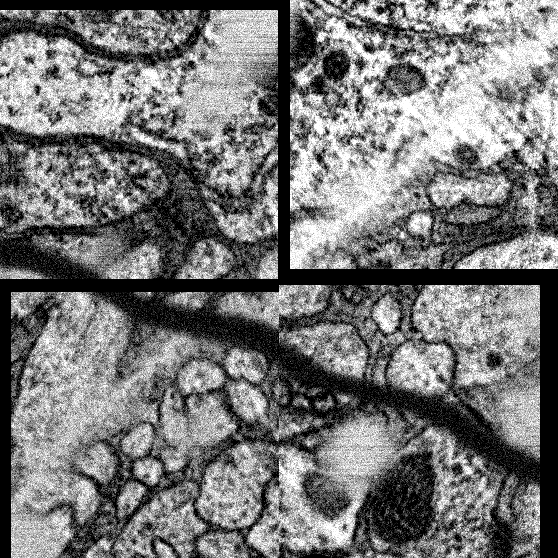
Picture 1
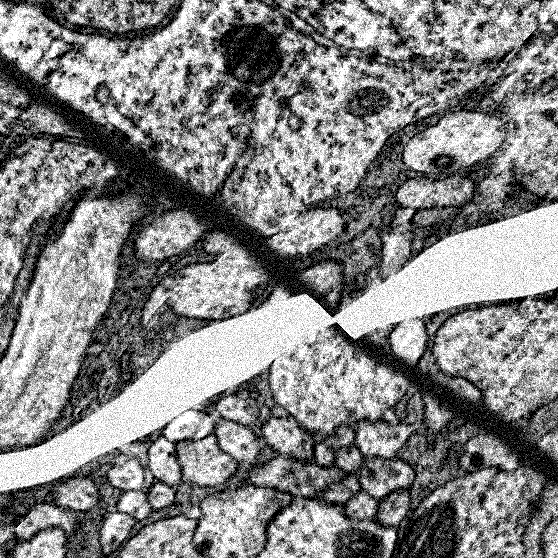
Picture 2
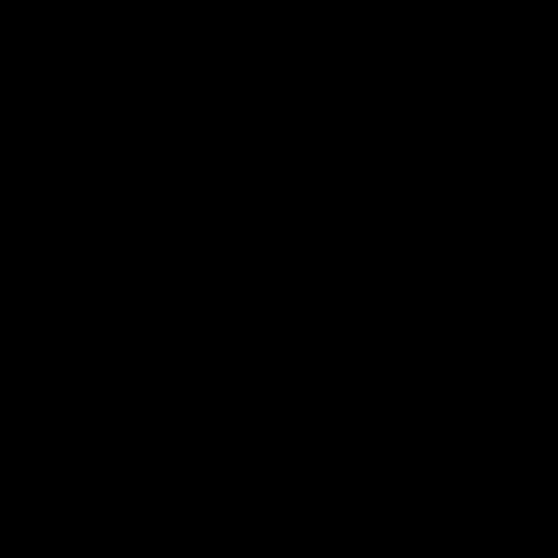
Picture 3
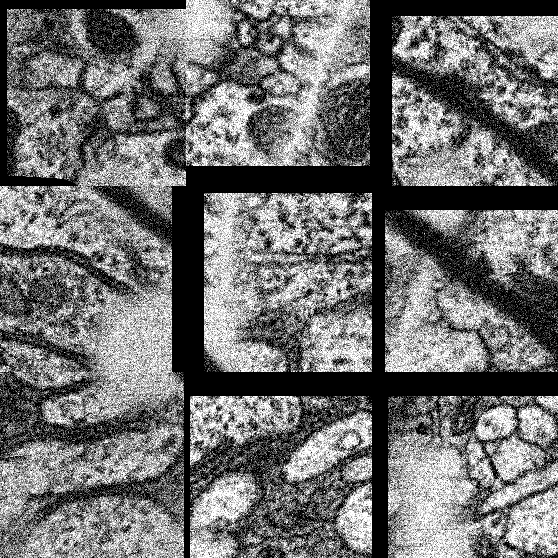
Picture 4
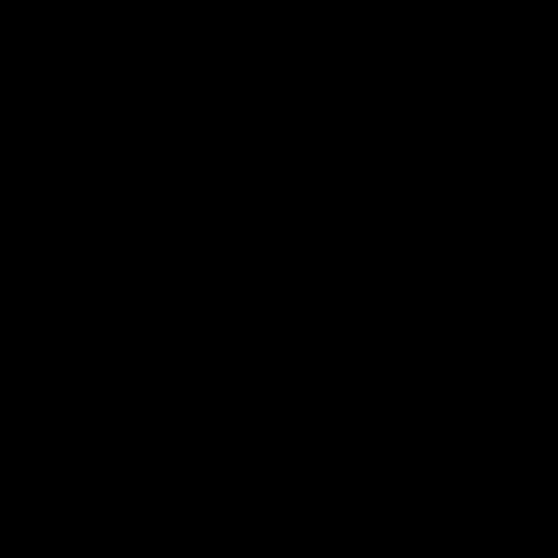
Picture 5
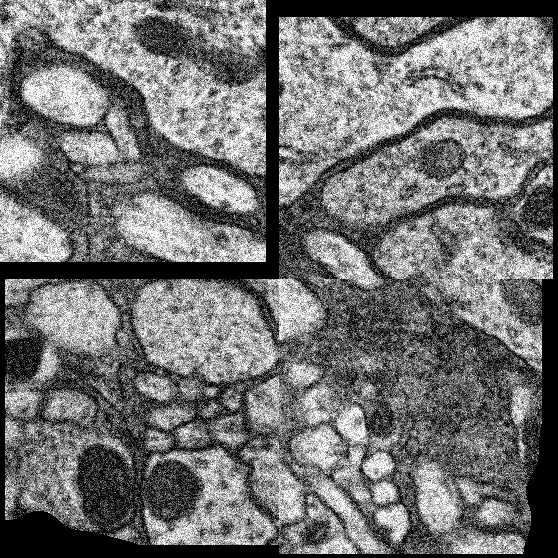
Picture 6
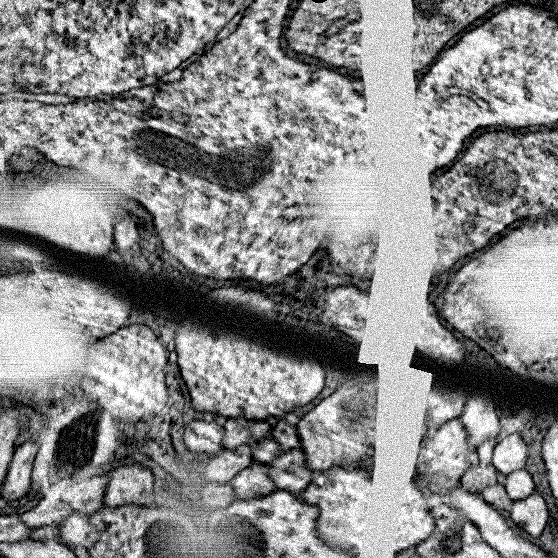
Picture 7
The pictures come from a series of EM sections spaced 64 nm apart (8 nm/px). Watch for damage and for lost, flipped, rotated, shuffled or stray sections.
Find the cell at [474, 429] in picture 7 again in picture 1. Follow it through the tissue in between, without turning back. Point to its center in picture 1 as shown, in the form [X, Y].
[201, 376]

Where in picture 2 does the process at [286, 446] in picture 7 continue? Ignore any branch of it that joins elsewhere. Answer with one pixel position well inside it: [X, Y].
[324, 457]

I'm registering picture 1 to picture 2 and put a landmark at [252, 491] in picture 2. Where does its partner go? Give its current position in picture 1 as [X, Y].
[252, 452]

